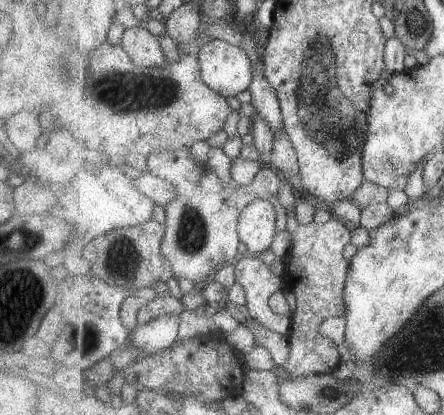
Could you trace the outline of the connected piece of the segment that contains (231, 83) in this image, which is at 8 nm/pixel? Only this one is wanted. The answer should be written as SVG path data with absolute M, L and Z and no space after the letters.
M212 39L202 47L201 63L207 83L225 97L250 90L255 79L249 52L222 39Z

